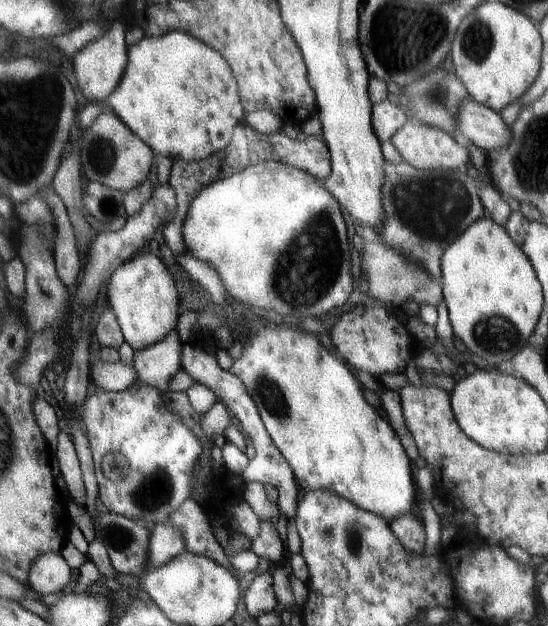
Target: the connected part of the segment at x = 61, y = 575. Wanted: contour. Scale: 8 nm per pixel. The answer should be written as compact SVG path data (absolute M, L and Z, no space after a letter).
M58 551L40 555L31 572L30 587L42 595L67 592L72 586L72 566Z

